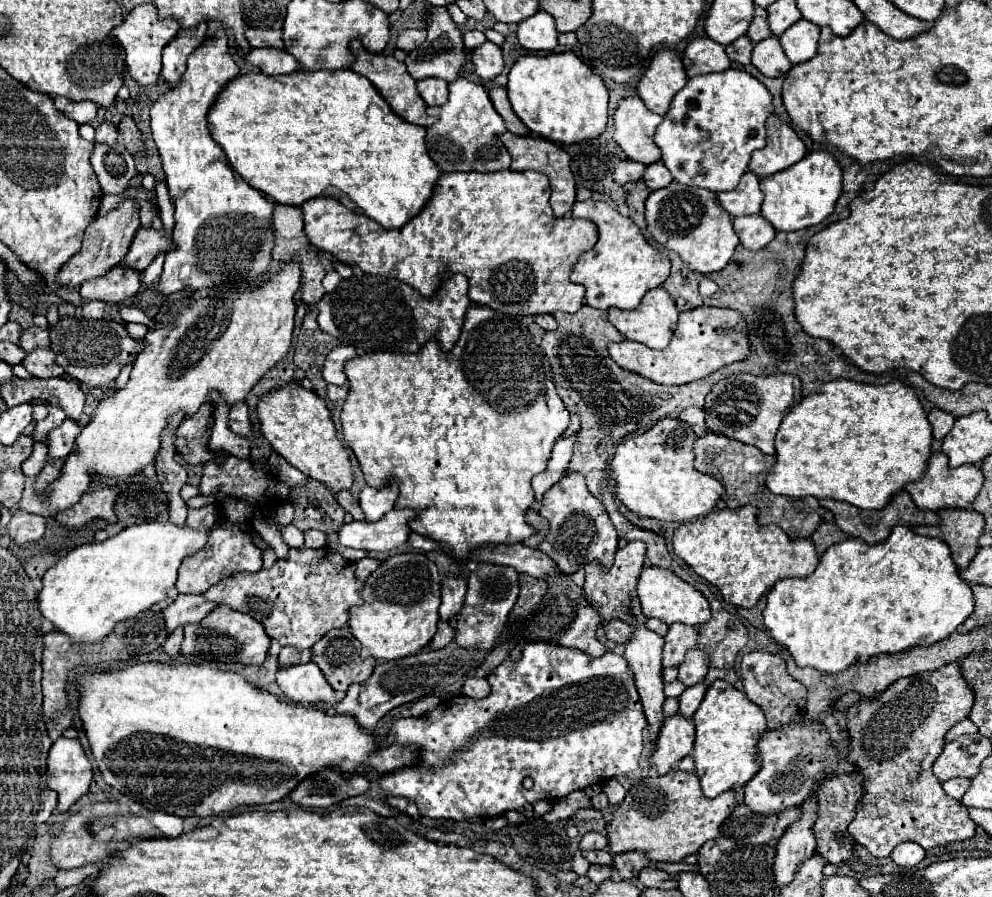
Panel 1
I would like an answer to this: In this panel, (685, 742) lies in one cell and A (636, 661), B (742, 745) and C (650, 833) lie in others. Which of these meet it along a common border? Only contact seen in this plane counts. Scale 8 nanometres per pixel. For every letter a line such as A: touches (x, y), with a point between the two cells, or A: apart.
A: touches (659, 730)
B: touches (695, 734)
C: touches (668, 771)

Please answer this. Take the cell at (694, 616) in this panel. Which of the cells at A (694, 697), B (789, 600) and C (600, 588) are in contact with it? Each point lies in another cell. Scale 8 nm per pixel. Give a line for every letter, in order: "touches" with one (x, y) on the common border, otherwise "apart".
A: apart
B: apart
C: touches (637, 595)

